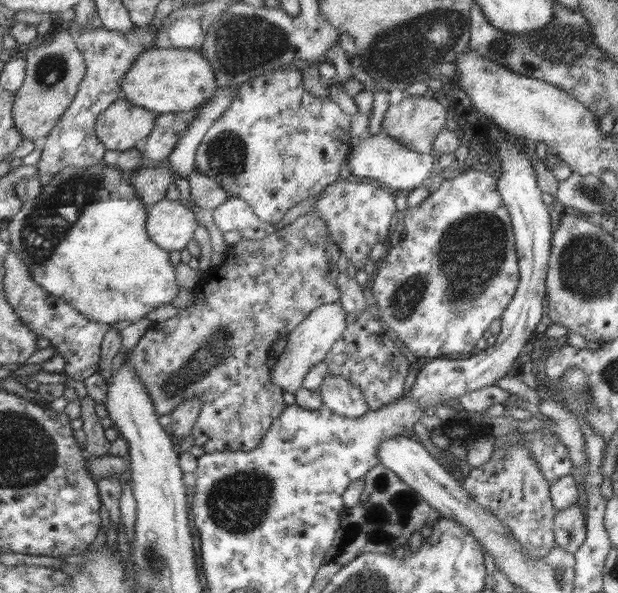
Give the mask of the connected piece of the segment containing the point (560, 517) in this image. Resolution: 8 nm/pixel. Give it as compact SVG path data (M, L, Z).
M580 501L555 513L552 519L555 545L574 554L585 539L585 518L585 507Z

